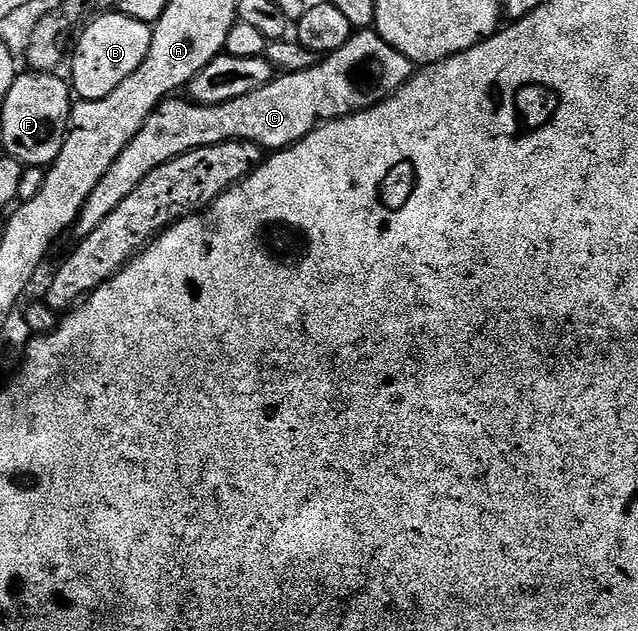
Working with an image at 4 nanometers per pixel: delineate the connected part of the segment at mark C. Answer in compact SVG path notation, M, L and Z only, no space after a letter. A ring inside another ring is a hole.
M359 30L351 33L350 38L336 52L325 55L317 66L295 74L279 73L274 81L248 96L240 96L231 102L219 106L199 106L186 102L167 100L148 116L144 128L124 152L104 172L100 184L92 188L92 196L84 204L76 223L77 237L84 239L152 172L159 162L167 158L176 158L180 152L195 150L197 146L212 146L219 142L241 140L255 142L270 152L284 150L295 142L308 136L323 122L335 122L350 114L359 114L361 110L380 104L393 94L416 73L415 63L404 56L392 44L379 36L377 30ZM166 142L174 142L169 146Z

